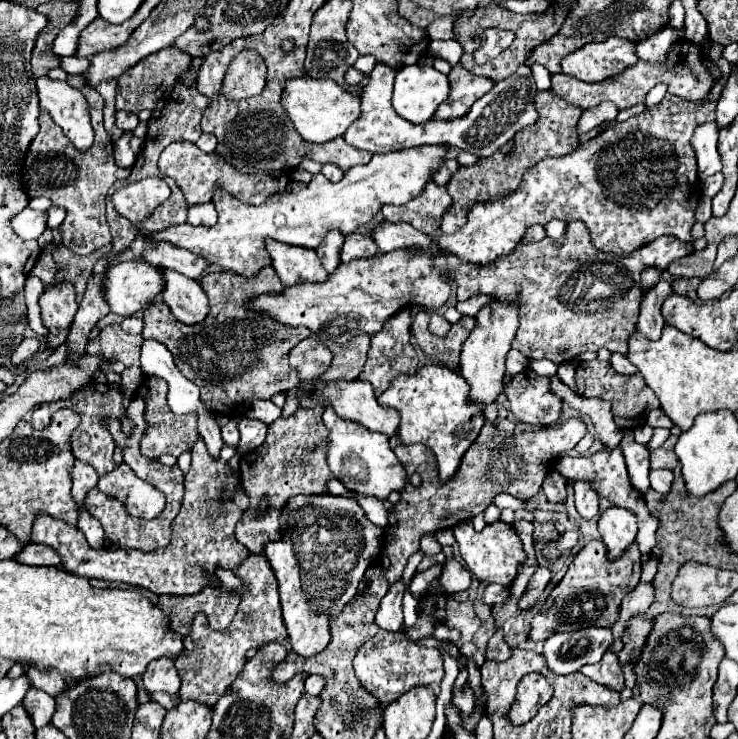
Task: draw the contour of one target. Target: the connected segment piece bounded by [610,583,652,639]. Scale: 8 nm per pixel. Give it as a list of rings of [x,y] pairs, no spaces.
[[[640,583],[634,591],[630,591],[620,605],[620,615],[616,619],[616,623],[610,627],[614,639],[622,639],[622,635],[628,629],[628,623],[632,617],[642,615],[648,607],[650,607],[650,599],[652,599],[652,585],[650,583]]]

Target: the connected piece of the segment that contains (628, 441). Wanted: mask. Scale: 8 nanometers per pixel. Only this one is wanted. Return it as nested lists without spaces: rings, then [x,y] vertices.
[[[626,431],[622,441],[620,441],[620,449],[622,449],[622,455],[624,455],[626,465],[628,465],[630,481],[634,483],[634,487],[638,487],[638,491],[648,491],[650,489],[650,483],[648,483],[648,471],[650,471],[648,447],[636,443],[634,433]]]

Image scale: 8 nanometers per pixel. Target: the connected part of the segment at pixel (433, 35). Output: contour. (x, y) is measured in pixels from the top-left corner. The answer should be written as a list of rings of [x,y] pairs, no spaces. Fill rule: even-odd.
[[[440,19],[426,27],[426,39],[452,39],[452,25],[456,19]]]

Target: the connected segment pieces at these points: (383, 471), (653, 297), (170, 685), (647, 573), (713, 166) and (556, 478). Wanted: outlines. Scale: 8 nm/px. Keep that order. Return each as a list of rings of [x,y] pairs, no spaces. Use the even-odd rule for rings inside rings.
[[[326,407],[322,415],[324,425],[328,427],[328,447],[326,447],[326,459],[330,465],[330,471],[340,479],[348,489],[366,493],[366,495],[376,495],[378,499],[388,497],[390,491],[402,491],[404,481],[406,481],[406,471],[396,459],[394,451],[390,449],[388,435],[384,433],[374,433],[362,427],[356,421],[342,419]]]
[[[662,279],[662,283],[658,283],[654,287],[654,291],[648,291],[644,295],[644,301],[640,305],[640,315],[638,315],[636,329],[644,337],[648,337],[650,341],[658,341],[660,339],[660,333],[662,333],[662,327],[664,327],[664,319],[662,319],[660,307],[662,307],[662,301],[670,293],[672,293],[670,281],[668,279]]]
[[[156,659],[152,661],[146,671],[142,673],[142,683],[148,693],[164,691],[164,693],[178,693],[178,673],[172,659]]]
[[[652,553],[649,560],[643,563],[640,579],[641,582],[649,582],[654,578],[658,569],[658,559],[659,558]]]
[[[716,121],[704,123],[696,127],[692,135],[692,147],[696,153],[696,163],[700,169],[699,179],[703,181],[706,177],[721,172],[722,162],[717,149],[718,125]]]
[[[556,470],[551,471],[544,479],[542,490],[549,502],[565,504],[567,496],[566,480]]]

